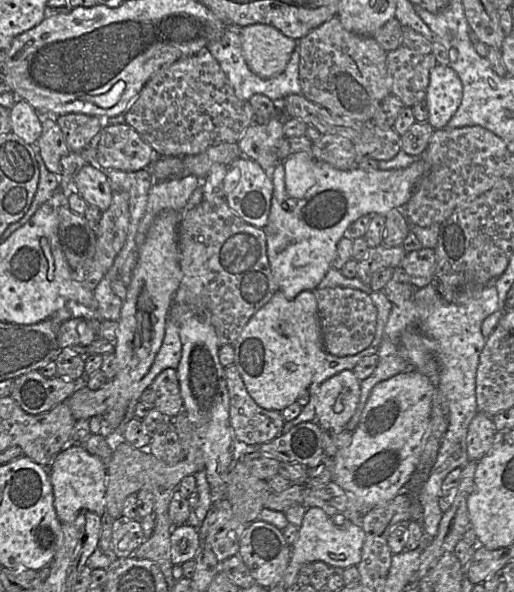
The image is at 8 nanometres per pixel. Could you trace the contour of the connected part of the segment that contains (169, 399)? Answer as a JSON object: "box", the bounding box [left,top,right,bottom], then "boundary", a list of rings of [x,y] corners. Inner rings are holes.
{"box":[151,370,183,417],"boundary":[[[163,370],[152,382],[151,389],[155,393],[154,408],[167,417],[175,417],[183,411],[177,370]]]}

